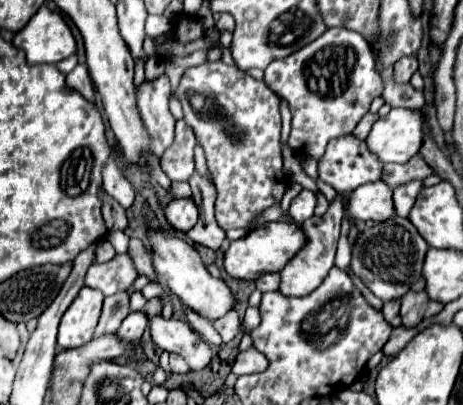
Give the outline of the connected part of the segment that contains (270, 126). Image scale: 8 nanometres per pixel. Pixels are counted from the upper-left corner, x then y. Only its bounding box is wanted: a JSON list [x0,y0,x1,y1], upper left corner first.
[173,63,287,229]

